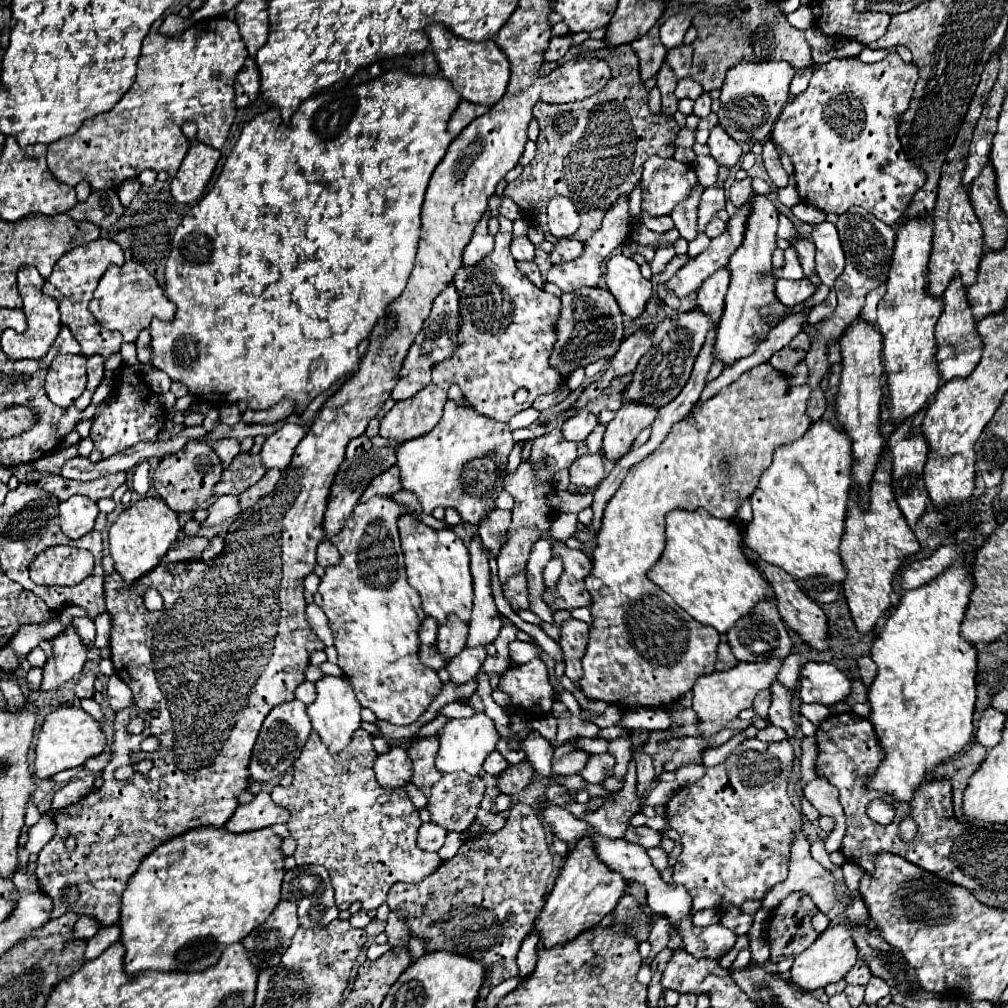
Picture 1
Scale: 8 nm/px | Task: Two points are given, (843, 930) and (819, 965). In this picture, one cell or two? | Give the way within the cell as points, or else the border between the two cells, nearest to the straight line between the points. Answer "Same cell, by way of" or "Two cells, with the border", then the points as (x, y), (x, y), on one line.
Same cell, by way of (823, 945)

